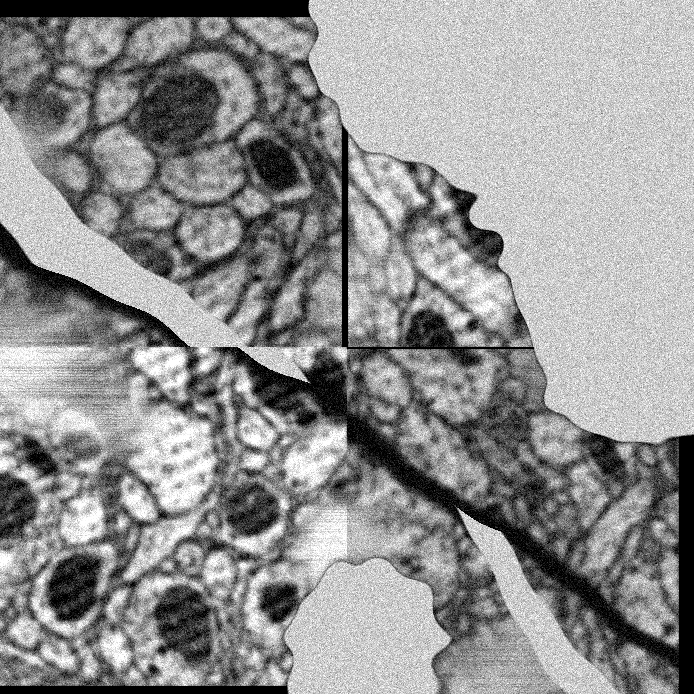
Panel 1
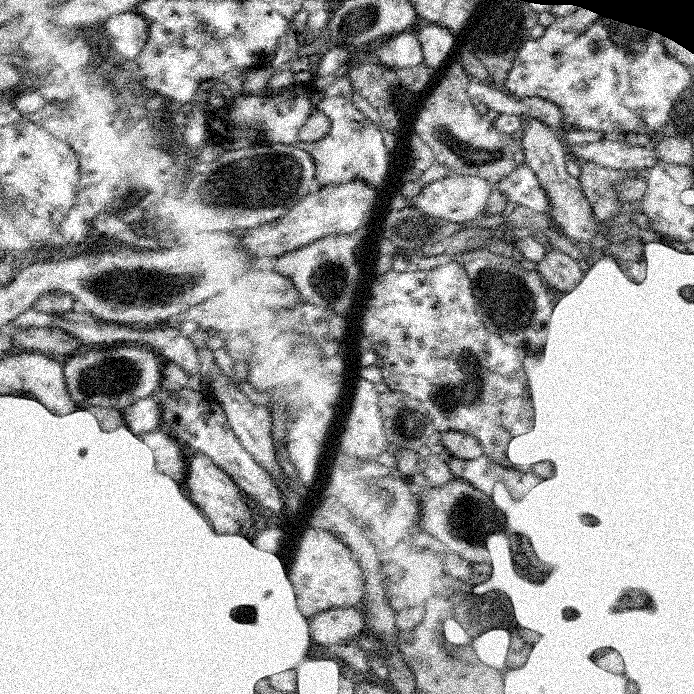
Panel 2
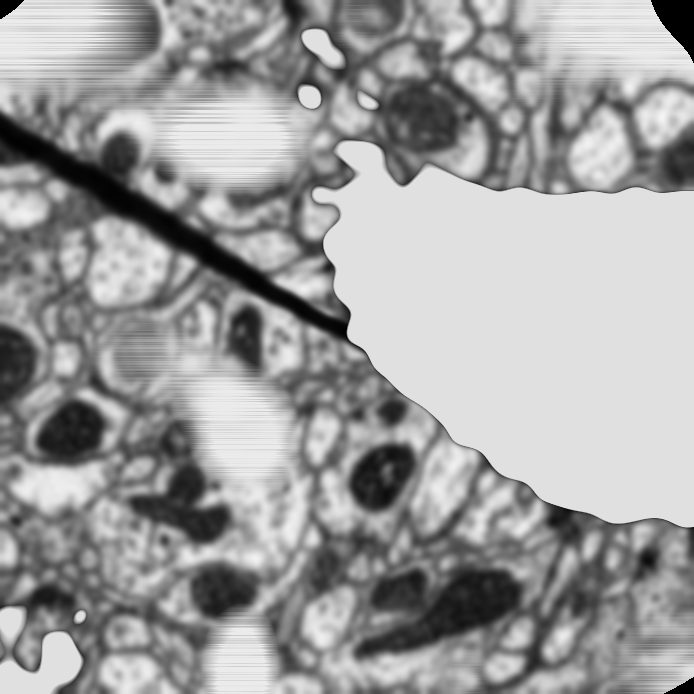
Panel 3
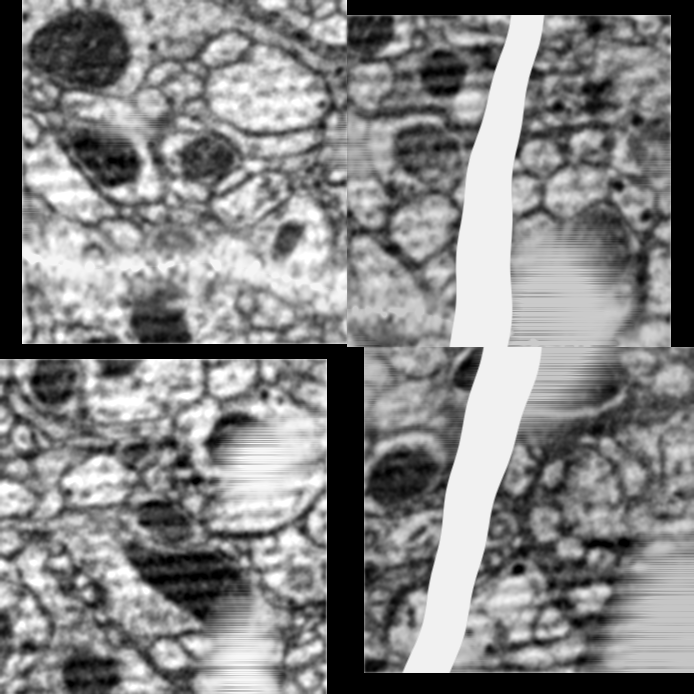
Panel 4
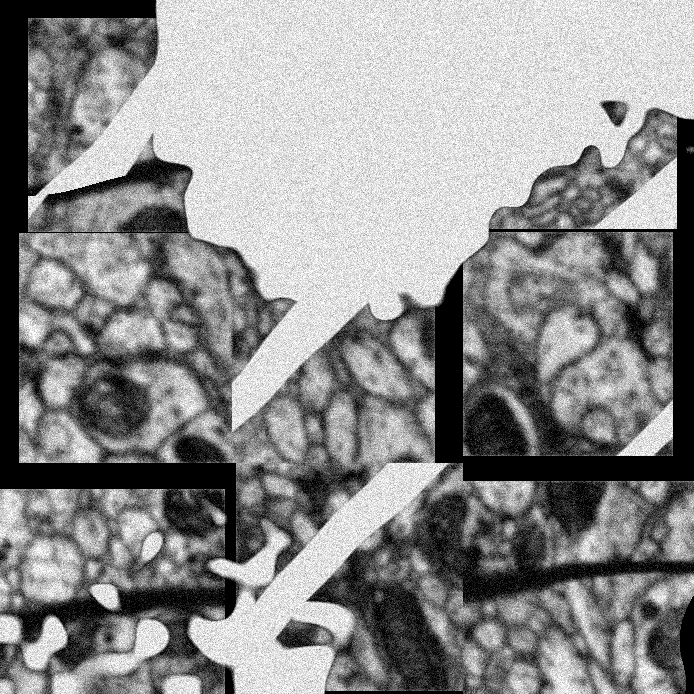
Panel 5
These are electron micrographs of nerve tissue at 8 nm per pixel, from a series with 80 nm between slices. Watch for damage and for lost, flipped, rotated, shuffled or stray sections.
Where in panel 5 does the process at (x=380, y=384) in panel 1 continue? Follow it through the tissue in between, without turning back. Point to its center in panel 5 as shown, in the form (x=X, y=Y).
(x=137, y=528)

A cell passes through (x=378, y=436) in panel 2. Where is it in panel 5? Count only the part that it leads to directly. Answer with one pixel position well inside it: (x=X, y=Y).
(x=53, y=569)

